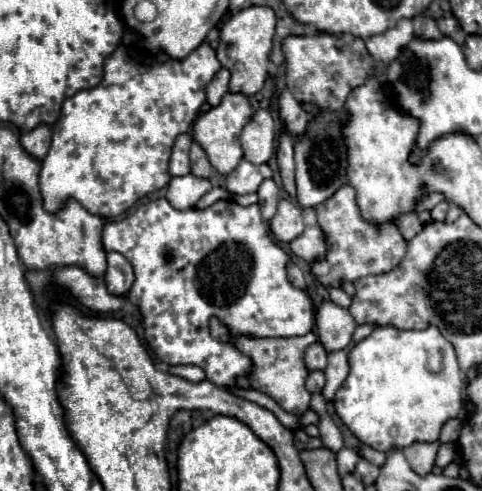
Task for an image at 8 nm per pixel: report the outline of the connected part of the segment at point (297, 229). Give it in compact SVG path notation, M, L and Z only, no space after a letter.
M280 200L276 216L270 220L270 230L276 240L288 244L296 236L302 234L304 222L302 222L302 208L294 200Z

